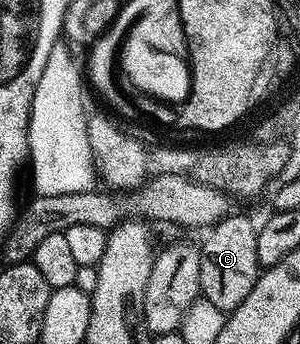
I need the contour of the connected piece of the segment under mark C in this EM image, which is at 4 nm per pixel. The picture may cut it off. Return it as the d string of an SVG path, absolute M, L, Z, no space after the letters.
M231 214L205 233L206 241L200 244L200 286L201 299L212 302L227 314L236 310L252 286L256 286L260 275L260 265L256 254L258 228L246 216Z

